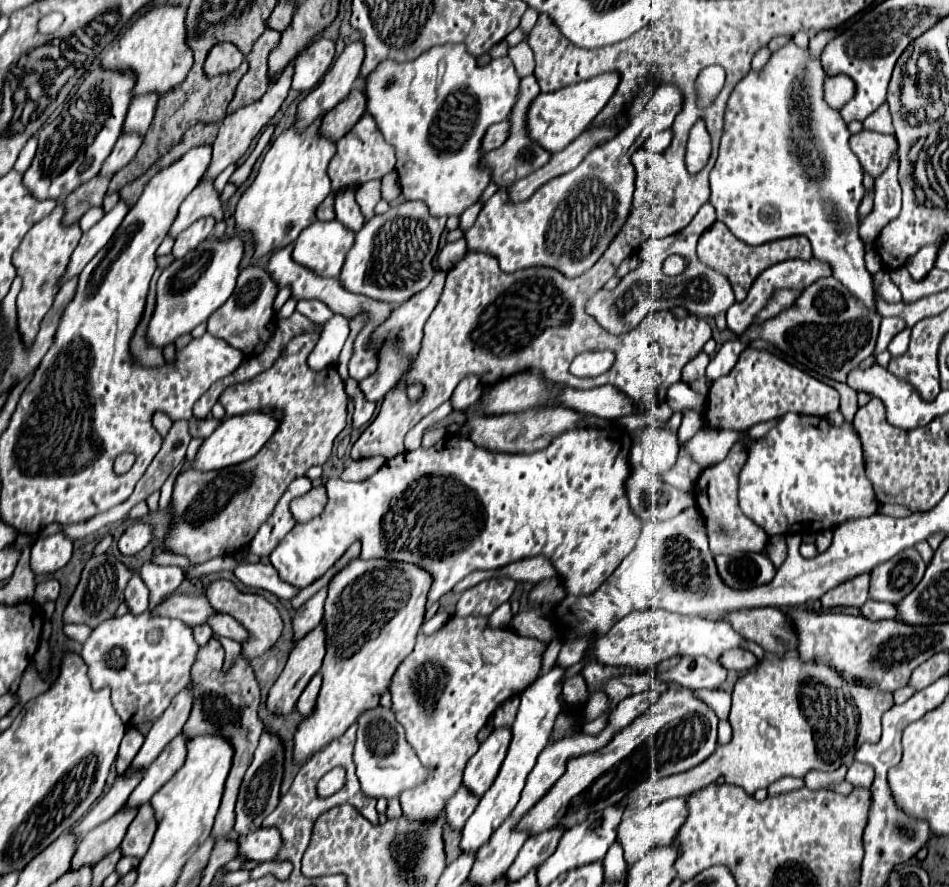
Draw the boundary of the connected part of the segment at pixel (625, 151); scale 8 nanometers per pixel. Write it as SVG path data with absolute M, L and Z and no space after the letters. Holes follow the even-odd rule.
M660 84L644 110L634 116L616 138L594 148L578 168L546 182L520 204L510 204L506 200L506 190L498 190L484 204L476 224L466 232L468 250L494 256L504 272L550 266L574 278L592 268L630 214L636 176L630 164L632 152L638 150L652 132L668 130L682 110L682 102L682 92L674 84ZM550 224L554 224L554 248Z

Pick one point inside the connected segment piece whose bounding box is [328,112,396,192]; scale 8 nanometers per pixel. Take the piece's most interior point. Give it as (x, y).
(363, 154)

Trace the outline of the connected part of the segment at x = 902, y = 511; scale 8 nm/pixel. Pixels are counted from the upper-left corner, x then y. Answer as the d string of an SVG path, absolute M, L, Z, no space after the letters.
M880 504L878 512L888 514L888 516L908 516L910 510L906 506L898 506L898 504Z

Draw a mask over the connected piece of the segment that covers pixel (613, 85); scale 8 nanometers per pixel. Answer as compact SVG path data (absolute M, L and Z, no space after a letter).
M604 72L600 76L594 76L578 84L570 84L556 92L540 94L534 100L534 118L528 118L530 138L540 142L552 154L564 150L574 138L578 138L592 124L592 120L602 112L602 108L614 96L618 88L618 76L620 76L618 72Z

